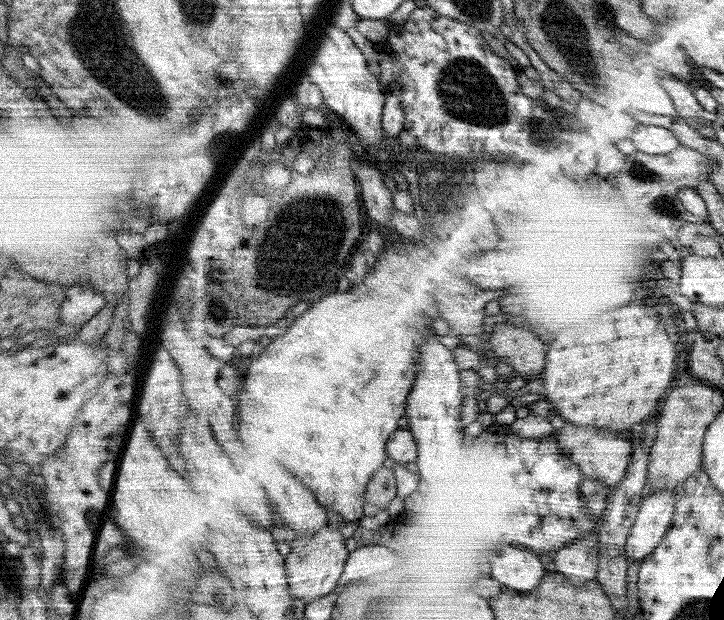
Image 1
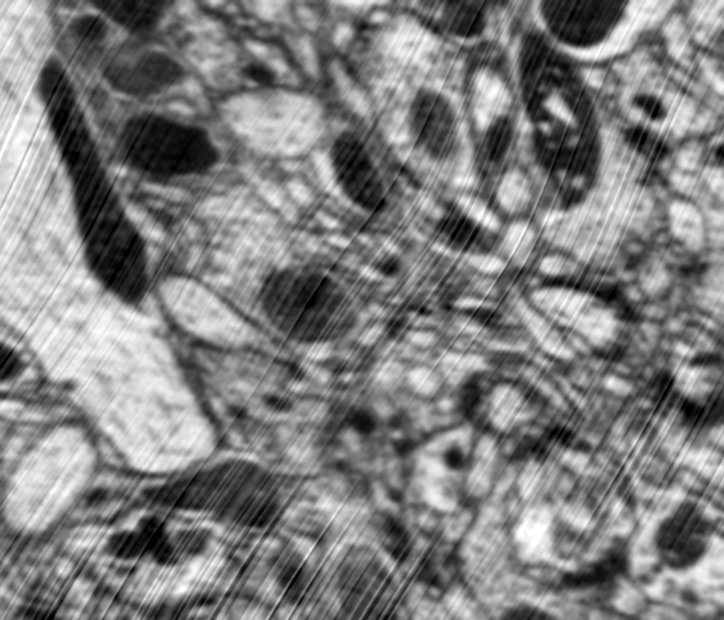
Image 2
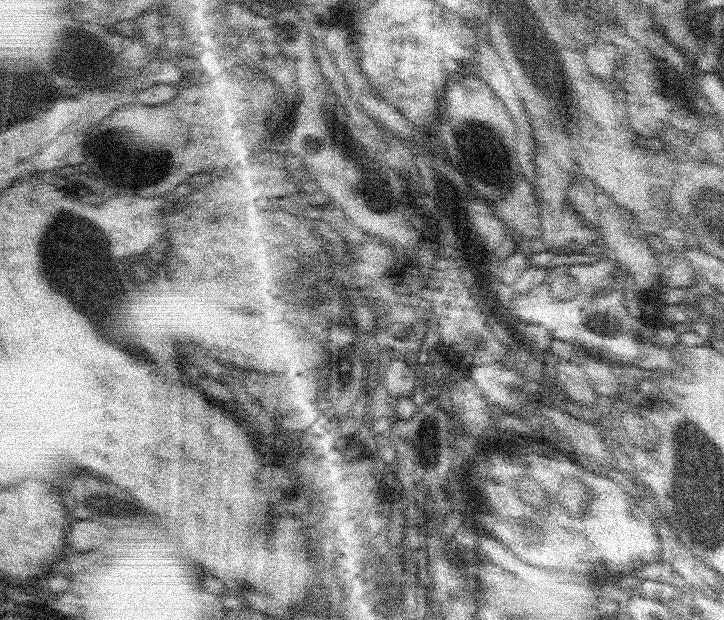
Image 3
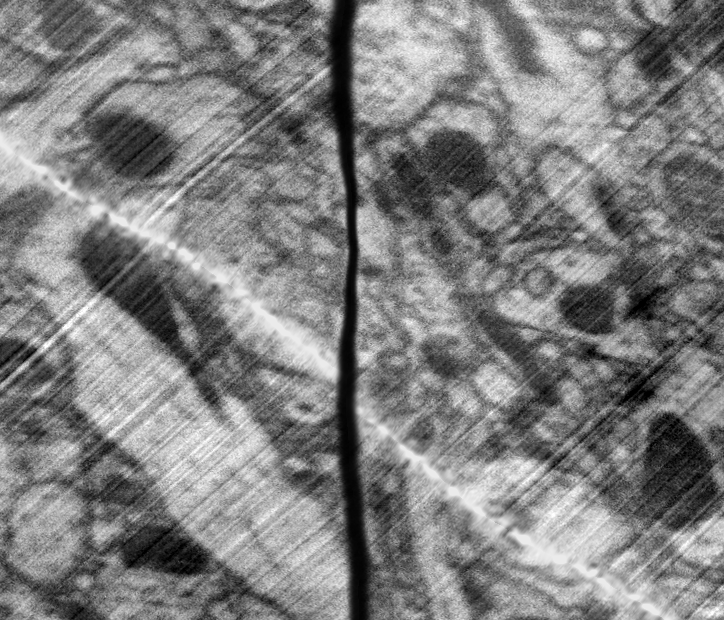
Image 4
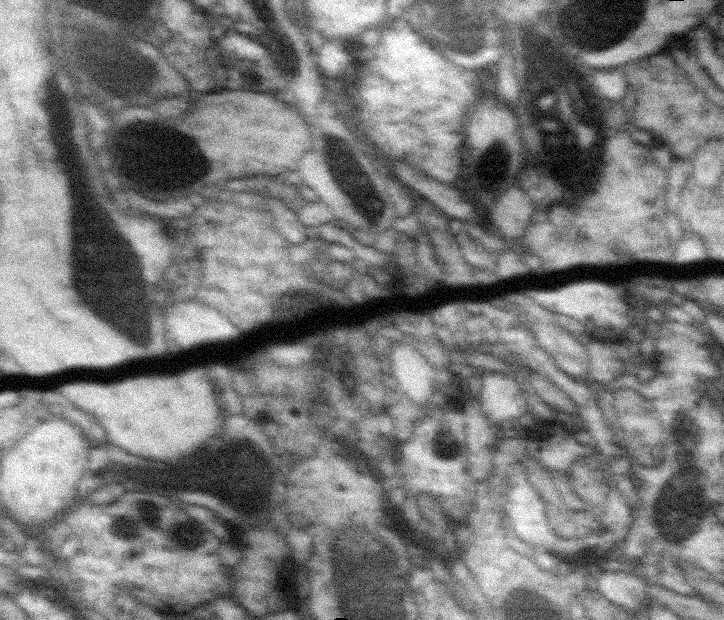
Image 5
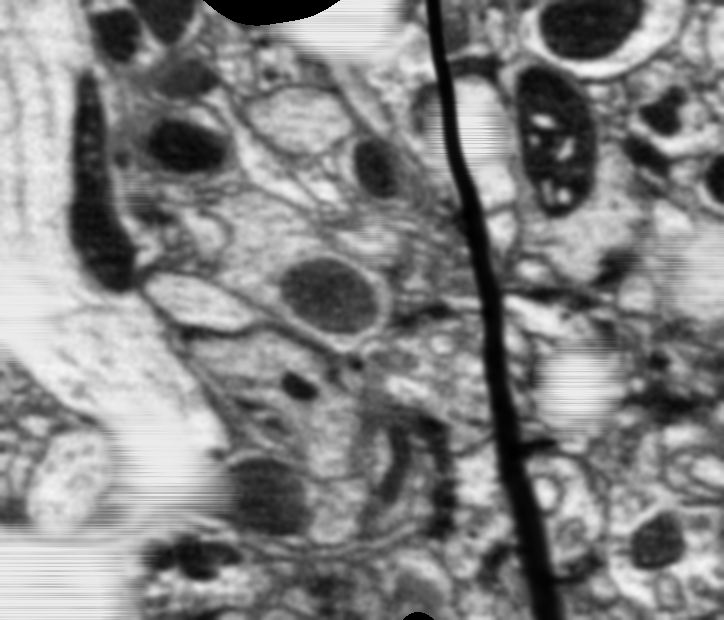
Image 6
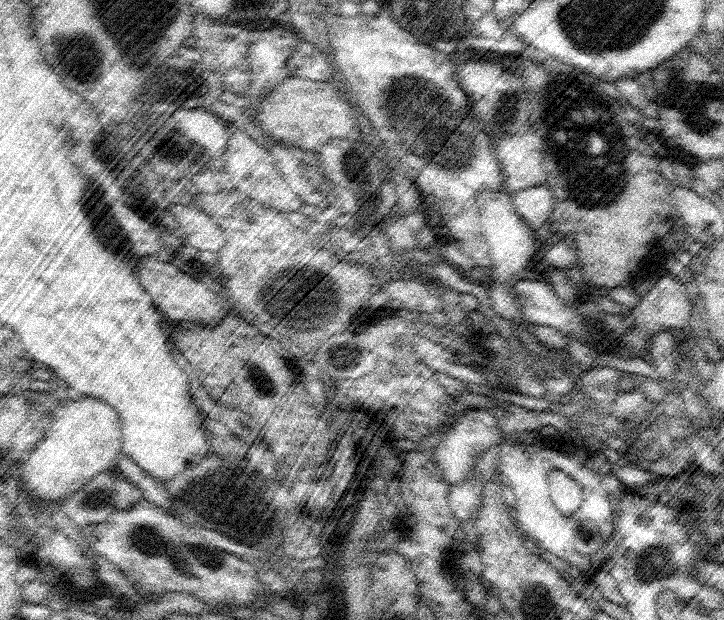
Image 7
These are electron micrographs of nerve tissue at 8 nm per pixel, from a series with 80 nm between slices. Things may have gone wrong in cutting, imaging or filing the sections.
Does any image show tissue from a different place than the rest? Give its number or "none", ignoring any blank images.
1

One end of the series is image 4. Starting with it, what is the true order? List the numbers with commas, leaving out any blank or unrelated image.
4, 3, 5, 2, 6, 7

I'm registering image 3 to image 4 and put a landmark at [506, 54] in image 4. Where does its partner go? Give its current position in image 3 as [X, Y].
[513, 44]

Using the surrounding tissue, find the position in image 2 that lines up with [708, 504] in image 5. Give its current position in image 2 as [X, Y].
[714, 521]

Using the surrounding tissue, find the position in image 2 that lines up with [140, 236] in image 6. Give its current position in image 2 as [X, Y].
[147, 232]

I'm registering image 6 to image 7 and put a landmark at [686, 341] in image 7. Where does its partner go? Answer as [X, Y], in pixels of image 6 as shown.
[667, 335]

